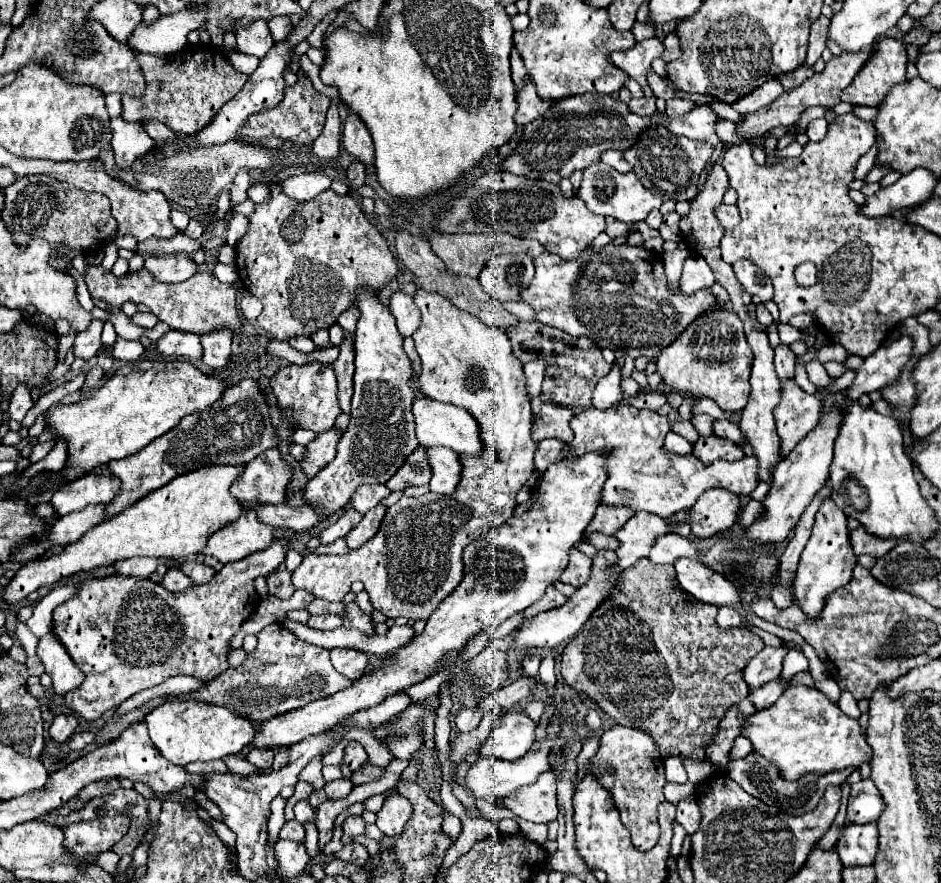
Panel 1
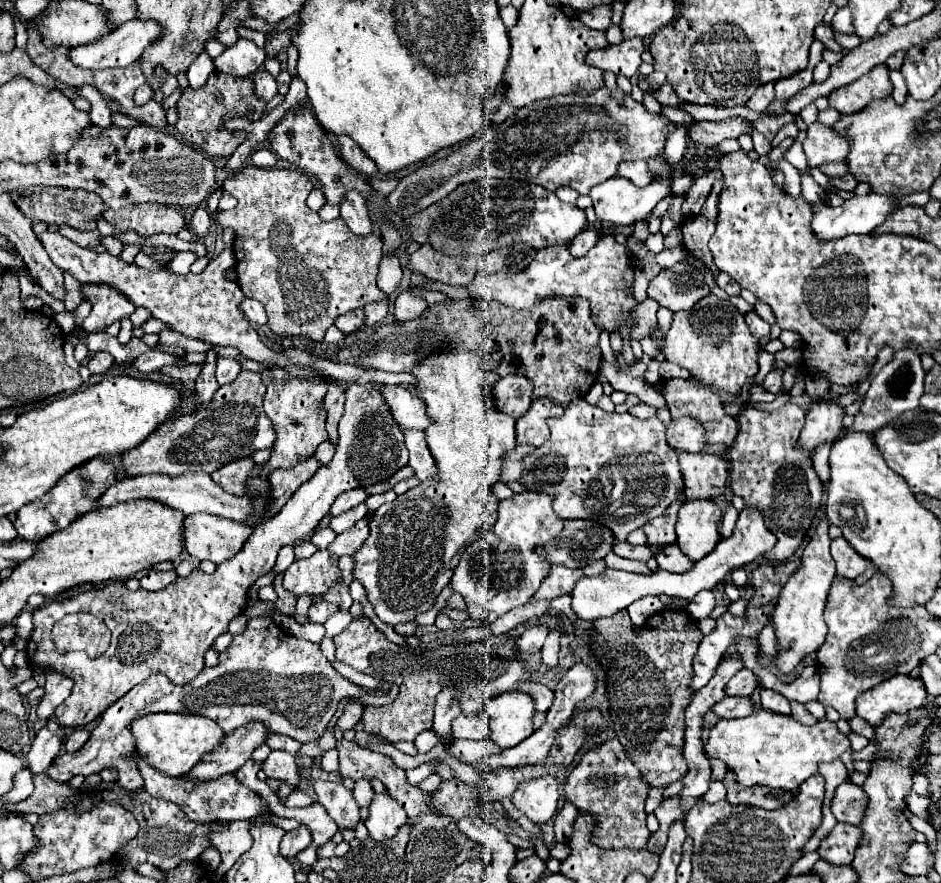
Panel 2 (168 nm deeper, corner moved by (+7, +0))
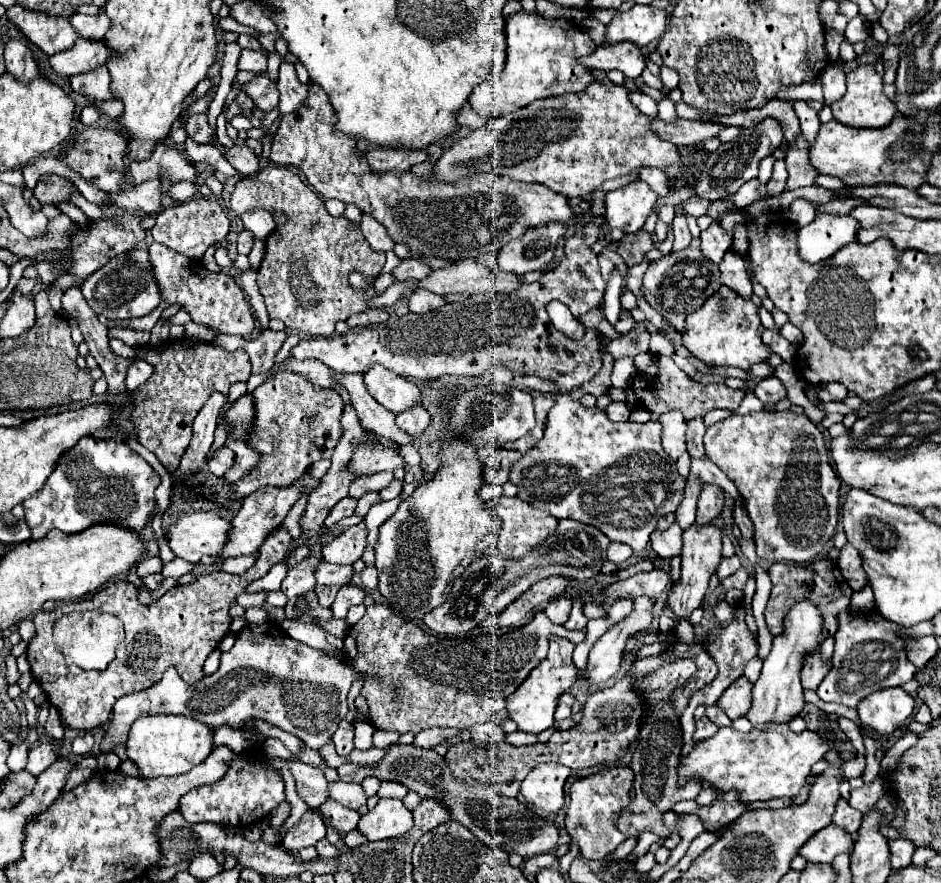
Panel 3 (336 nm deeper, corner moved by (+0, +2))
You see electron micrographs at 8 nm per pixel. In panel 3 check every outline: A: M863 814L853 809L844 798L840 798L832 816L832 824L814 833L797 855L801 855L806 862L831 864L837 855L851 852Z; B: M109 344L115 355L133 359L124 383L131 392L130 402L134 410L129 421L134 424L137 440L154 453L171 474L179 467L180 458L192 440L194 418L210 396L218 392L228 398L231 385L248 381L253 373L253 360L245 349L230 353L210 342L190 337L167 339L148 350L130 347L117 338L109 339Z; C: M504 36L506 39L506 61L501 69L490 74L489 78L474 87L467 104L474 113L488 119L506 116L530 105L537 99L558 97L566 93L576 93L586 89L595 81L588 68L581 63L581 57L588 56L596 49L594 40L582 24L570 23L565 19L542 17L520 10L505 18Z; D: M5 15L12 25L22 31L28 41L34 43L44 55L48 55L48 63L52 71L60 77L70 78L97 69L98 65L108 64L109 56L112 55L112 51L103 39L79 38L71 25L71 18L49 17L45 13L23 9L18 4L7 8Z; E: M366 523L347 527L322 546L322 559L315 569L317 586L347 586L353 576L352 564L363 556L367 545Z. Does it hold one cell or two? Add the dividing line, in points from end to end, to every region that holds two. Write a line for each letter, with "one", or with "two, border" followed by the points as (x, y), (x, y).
A: two, border (832, 824), (836, 824), (854, 837)
B: two, border (133, 360), (137, 358), (144, 359), (153, 370), (138, 388), (130, 391)
C: one
D: two, border (78, 37), (68, 48), (59, 50), (48, 57)
E: two, border (321, 561), (336, 564), (351, 565)

